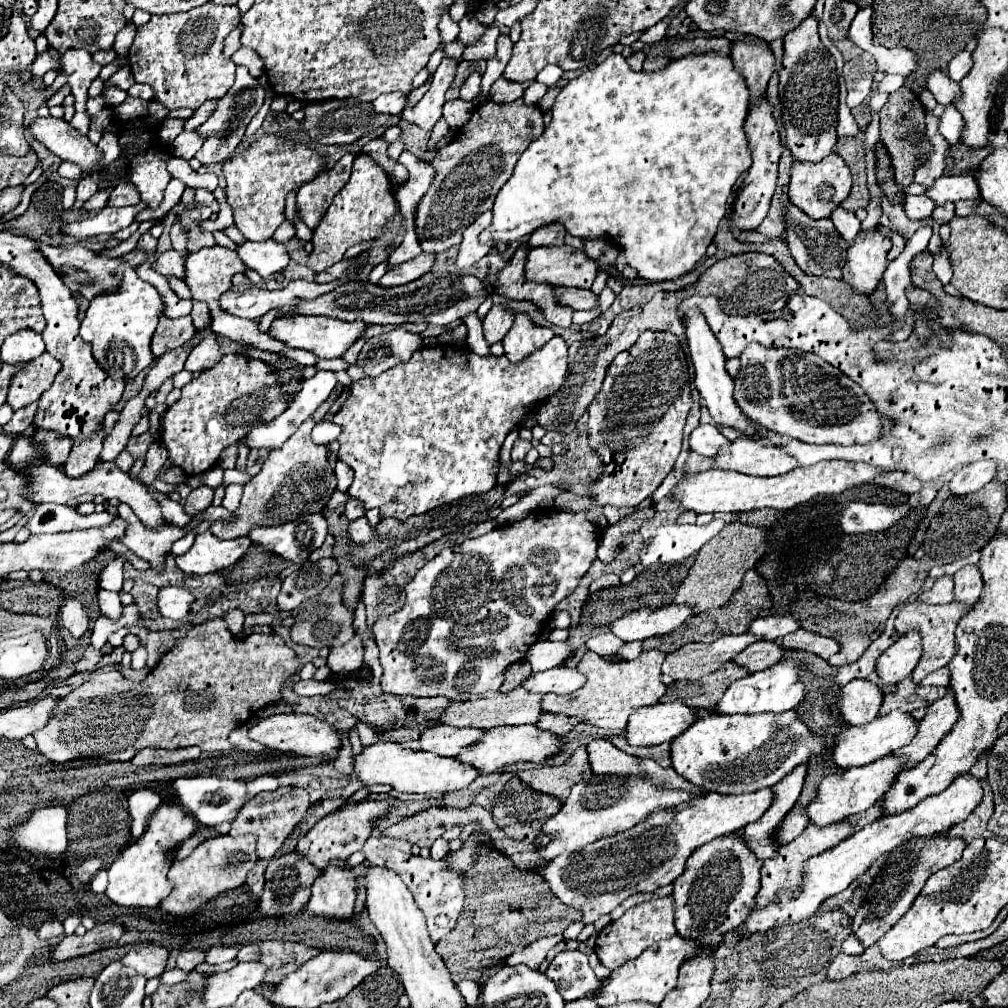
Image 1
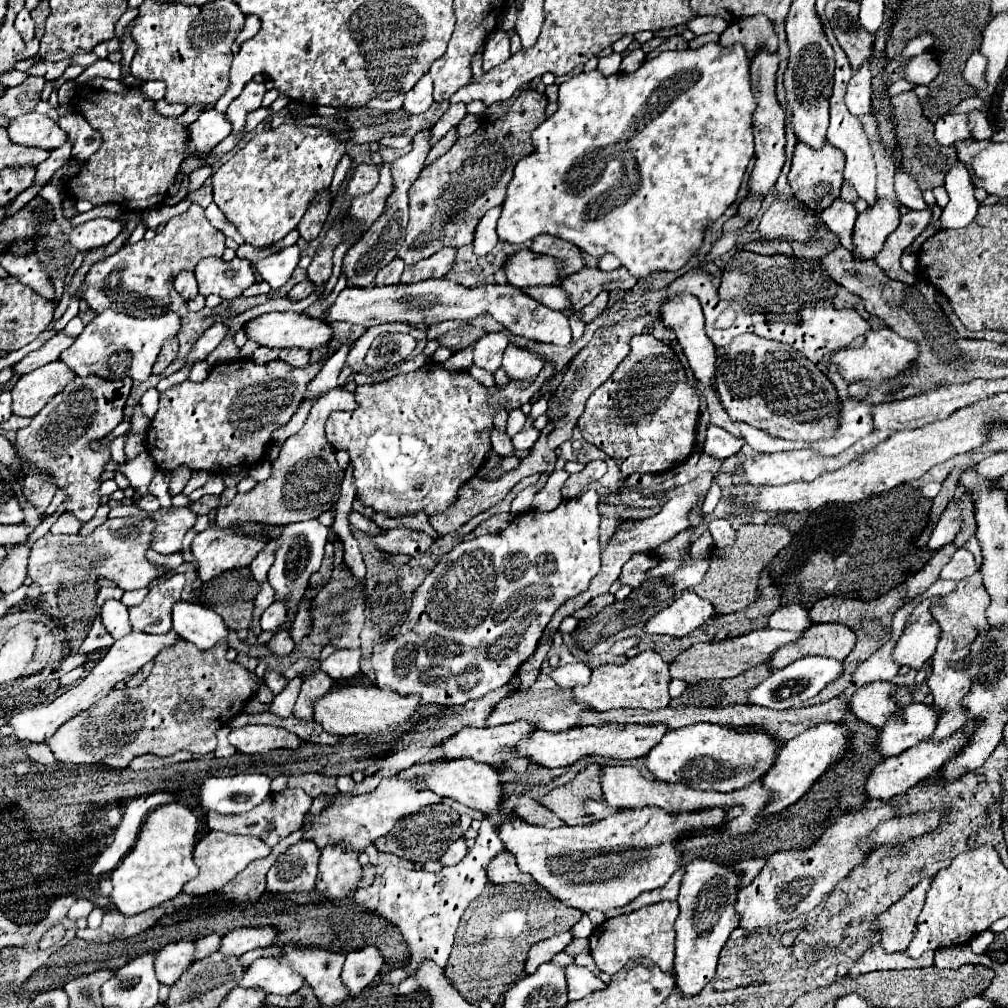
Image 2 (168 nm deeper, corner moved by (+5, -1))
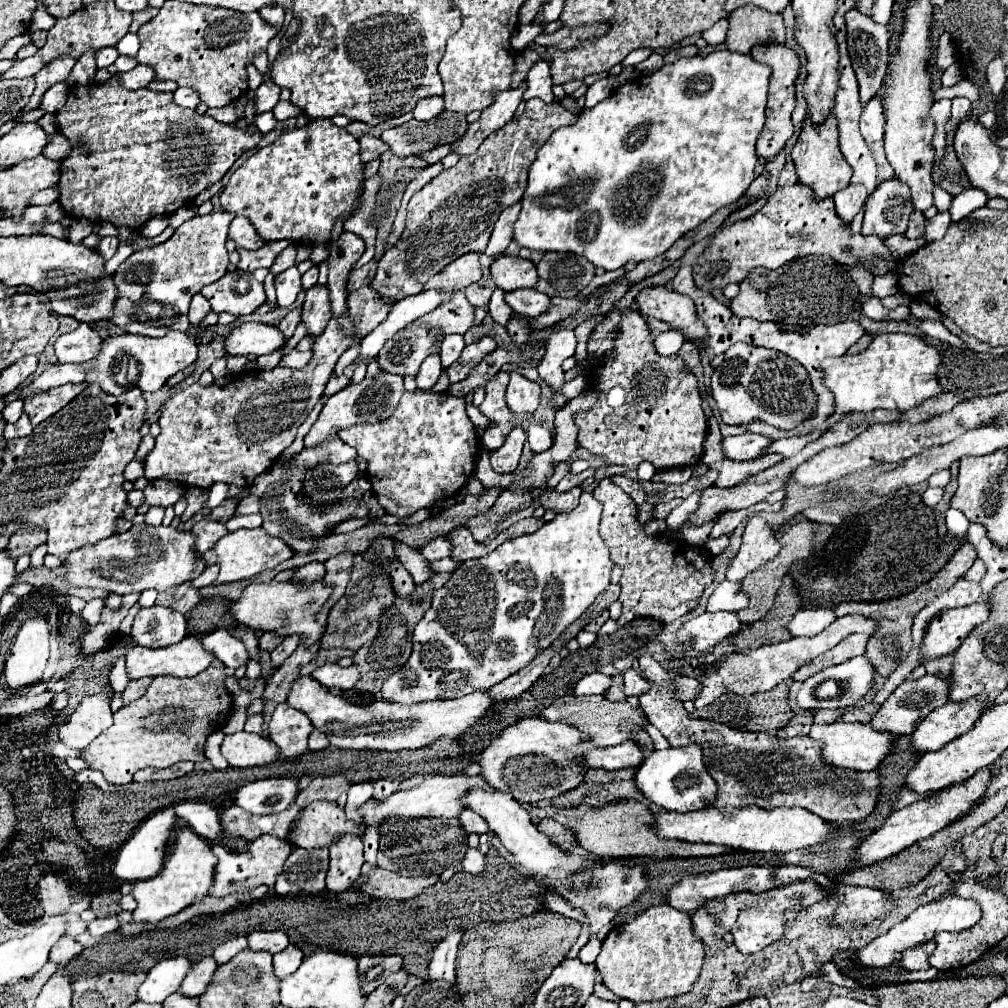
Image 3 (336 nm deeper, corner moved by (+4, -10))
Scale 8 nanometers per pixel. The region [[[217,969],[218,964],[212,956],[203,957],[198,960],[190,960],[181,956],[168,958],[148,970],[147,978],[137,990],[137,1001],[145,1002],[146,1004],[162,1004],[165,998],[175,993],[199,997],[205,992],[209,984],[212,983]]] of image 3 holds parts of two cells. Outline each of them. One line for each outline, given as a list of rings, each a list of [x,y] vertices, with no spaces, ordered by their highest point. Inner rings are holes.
[[[178,956],[153,966],[148,970],[147,978],[137,990],[137,1001],[162,1004],[165,998],[178,993],[185,976],[188,976],[192,962],[193,960]]]
[[[212,956],[193,960],[188,976],[185,976],[184,983],[181,983],[178,994],[190,997],[199,997],[212,983],[218,964]]]

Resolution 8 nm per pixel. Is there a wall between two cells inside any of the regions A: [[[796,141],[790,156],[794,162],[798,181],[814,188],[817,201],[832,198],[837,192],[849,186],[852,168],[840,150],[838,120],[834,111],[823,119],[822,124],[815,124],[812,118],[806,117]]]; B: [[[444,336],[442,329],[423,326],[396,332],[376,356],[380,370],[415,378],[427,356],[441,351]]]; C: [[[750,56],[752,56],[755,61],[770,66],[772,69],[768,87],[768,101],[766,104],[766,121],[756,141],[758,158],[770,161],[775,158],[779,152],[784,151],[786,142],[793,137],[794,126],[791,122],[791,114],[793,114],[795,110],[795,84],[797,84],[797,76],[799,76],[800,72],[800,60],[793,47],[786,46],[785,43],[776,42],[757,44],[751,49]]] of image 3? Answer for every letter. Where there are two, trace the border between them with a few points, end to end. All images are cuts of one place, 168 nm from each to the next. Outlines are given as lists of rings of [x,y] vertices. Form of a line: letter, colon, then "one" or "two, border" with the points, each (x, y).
A: one
B: one
C: one

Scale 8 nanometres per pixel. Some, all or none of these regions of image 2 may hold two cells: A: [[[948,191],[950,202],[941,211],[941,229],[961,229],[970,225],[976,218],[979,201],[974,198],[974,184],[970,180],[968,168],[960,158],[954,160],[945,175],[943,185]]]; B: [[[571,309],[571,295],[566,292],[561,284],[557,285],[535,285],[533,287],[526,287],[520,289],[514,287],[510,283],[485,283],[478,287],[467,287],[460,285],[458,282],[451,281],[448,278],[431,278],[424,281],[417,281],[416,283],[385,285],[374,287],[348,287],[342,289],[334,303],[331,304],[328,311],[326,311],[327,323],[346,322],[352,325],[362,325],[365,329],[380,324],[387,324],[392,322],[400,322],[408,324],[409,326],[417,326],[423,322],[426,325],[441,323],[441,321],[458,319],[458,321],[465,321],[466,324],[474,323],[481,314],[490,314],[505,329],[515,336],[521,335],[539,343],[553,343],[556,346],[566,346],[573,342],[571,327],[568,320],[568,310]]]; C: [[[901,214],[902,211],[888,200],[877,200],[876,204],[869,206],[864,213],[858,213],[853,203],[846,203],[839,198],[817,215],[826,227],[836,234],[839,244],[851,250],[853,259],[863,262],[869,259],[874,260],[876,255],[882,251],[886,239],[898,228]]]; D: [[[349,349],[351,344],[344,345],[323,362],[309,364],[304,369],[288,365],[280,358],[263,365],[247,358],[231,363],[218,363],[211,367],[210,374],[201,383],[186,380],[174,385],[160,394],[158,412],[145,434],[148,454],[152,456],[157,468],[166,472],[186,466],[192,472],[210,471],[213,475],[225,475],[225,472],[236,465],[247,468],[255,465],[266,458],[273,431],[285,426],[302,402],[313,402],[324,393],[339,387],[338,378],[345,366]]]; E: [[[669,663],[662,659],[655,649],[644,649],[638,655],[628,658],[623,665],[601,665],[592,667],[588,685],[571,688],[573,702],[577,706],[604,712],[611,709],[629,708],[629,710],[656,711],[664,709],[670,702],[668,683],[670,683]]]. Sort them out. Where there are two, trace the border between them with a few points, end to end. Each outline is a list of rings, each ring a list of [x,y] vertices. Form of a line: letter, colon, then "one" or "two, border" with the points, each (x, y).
A: one
B: two, border (520, 290), (549, 308), (567, 312)
C: two, border (859, 213), (851, 232), (852, 250)
D: two, border (323, 362), (319, 370), (305, 384), (301, 398), (302, 401)
E: one

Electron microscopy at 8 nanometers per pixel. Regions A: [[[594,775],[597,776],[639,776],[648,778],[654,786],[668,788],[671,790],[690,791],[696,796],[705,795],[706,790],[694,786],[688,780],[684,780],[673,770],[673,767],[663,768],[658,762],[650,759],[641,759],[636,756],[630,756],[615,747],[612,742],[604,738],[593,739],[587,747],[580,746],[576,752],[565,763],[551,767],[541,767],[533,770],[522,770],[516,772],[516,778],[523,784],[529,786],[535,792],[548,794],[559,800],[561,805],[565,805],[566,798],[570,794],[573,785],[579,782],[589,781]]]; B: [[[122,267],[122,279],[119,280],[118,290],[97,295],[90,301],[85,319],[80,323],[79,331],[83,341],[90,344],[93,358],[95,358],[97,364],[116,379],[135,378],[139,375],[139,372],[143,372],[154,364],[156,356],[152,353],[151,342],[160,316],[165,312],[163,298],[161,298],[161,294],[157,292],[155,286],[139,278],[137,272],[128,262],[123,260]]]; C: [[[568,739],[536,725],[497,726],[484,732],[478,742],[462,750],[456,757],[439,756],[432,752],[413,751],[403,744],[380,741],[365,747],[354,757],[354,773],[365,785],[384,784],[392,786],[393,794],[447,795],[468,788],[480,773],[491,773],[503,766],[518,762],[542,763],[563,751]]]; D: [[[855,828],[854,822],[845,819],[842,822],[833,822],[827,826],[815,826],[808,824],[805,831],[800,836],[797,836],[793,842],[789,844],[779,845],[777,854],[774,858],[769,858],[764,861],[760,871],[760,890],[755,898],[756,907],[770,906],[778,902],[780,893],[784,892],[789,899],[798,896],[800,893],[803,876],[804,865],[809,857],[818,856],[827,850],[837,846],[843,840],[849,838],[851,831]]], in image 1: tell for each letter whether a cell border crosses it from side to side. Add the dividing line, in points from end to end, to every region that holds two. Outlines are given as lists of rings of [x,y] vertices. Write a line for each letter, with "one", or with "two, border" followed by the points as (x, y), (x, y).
A: two, border (586, 747), (589, 768), (594, 774)
B: one
C: two, border (456, 756), (460, 761), (473, 765), (480, 772)
D: one

